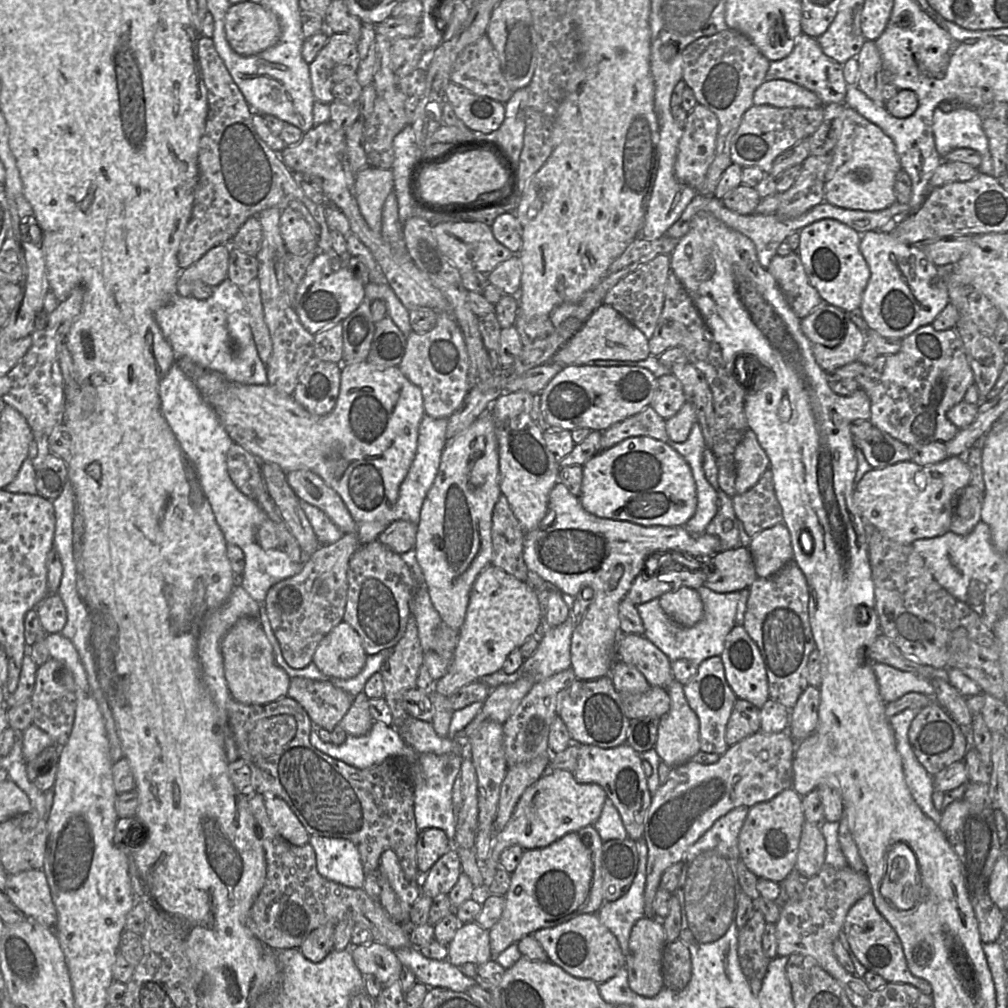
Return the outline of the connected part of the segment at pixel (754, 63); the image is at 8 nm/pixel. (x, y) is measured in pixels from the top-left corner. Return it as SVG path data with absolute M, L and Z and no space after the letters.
M731 29L700 37L690 43L682 52L682 60L682 80L692 89L697 104L713 112L719 123L714 158L698 192L700 195L713 196L723 172L732 164L730 159L732 137L744 113L753 105L753 94L765 81L770 61L760 53L748 37Z

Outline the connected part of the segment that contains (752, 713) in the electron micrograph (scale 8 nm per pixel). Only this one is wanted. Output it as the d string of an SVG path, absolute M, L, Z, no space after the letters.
M736 699L728 719L725 740L732 746L760 730L760 709L750 702Z

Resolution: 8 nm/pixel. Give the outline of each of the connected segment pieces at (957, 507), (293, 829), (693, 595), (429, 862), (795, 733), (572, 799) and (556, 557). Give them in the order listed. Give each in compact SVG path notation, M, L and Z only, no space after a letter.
M971 485L958 490L951 500L953 515L949 531L965 536L968 535L979 521L983 493Z
M265 793L263 799L272 824L283 839L295 846L309 842L310 835L283 799L271 793Z
M681 587L659 597L664 613L677 625L690 628L703 616L703 604L696 589Z
M439 828L420 831L416 843L416 861L420 874L427 874L435 862L452 847L452 841Z
M808 685L790 711L788 733L795 741L809 736L818 724L820 690Z
M560 769L546 771L534 784L525 789L506 826L501 831L494 833L489 856L484 862L481 862L481 873L485 887L488 888L492 883L496 871L500 867L500 855L506 848L513 845L519 845L524 850L543 848L570 832L577 831L585 826L593 826L601 814L606 798L607 795L601 786L595 783L577 782L573 772Z
M560 481L549 495L548 509L539 526L524 536L523 556L528 571L536 573L563 596L574 599L584 587L591 587L594 597L584 618L573 630L571 640L571 668L577 679L593 680L610 675L616 660L616 648L620 637L619 604L630 590L635 578L643 571L654 573L655 569L646 569L647 564L659 560L662 554L654 552L680 552L683 556L711 557L721 551L720 539L706 532L692 534L684 526L645 527L627 521L599 518L588 513L578 497L572 495Z

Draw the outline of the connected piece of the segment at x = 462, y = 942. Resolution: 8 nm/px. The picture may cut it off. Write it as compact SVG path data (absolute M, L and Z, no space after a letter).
M475 921L460 923L448 945L448 960L460 967L465 963L482 965L492 959L490 933Z

